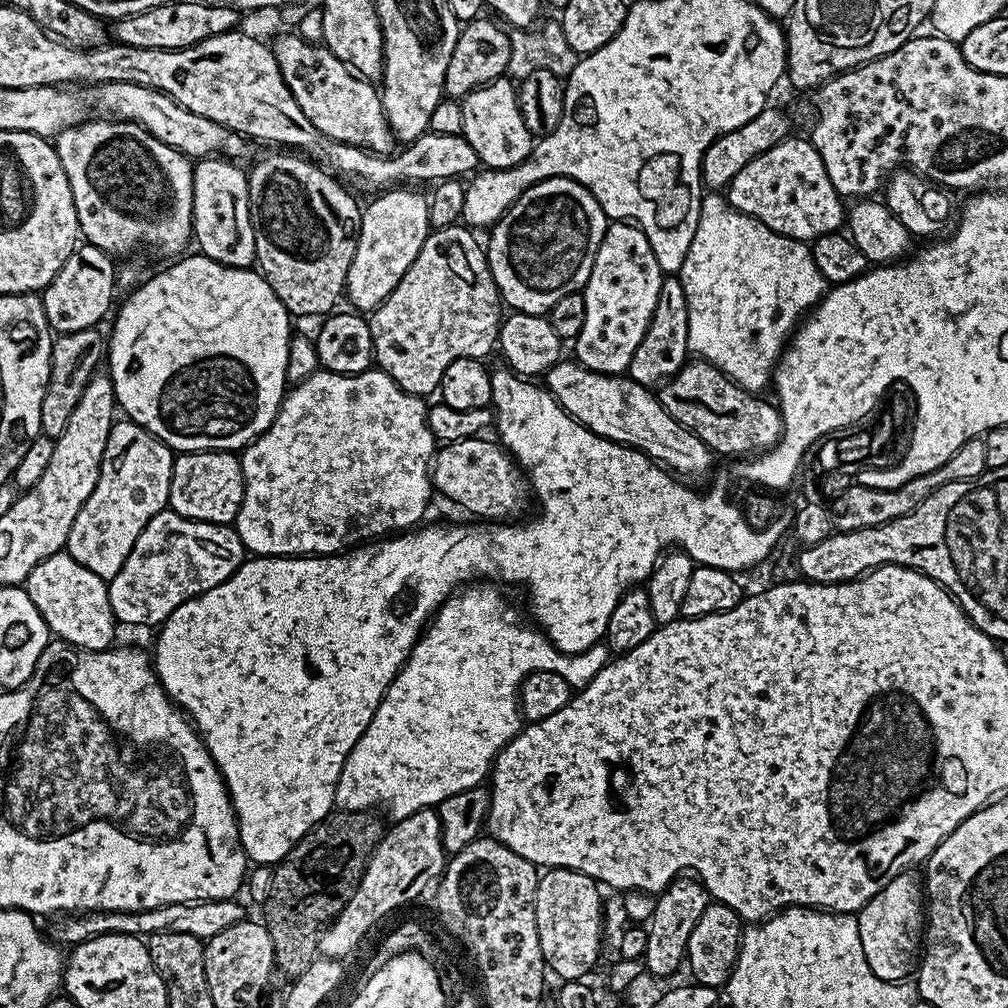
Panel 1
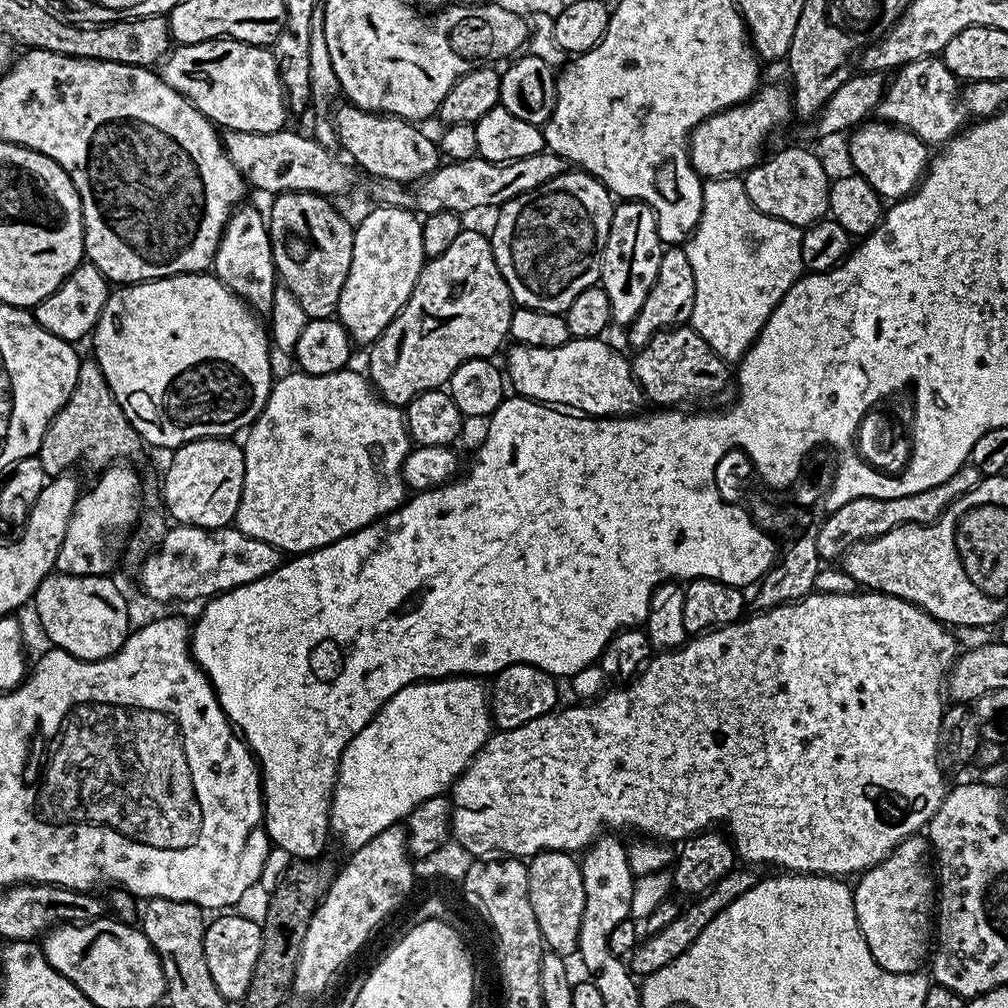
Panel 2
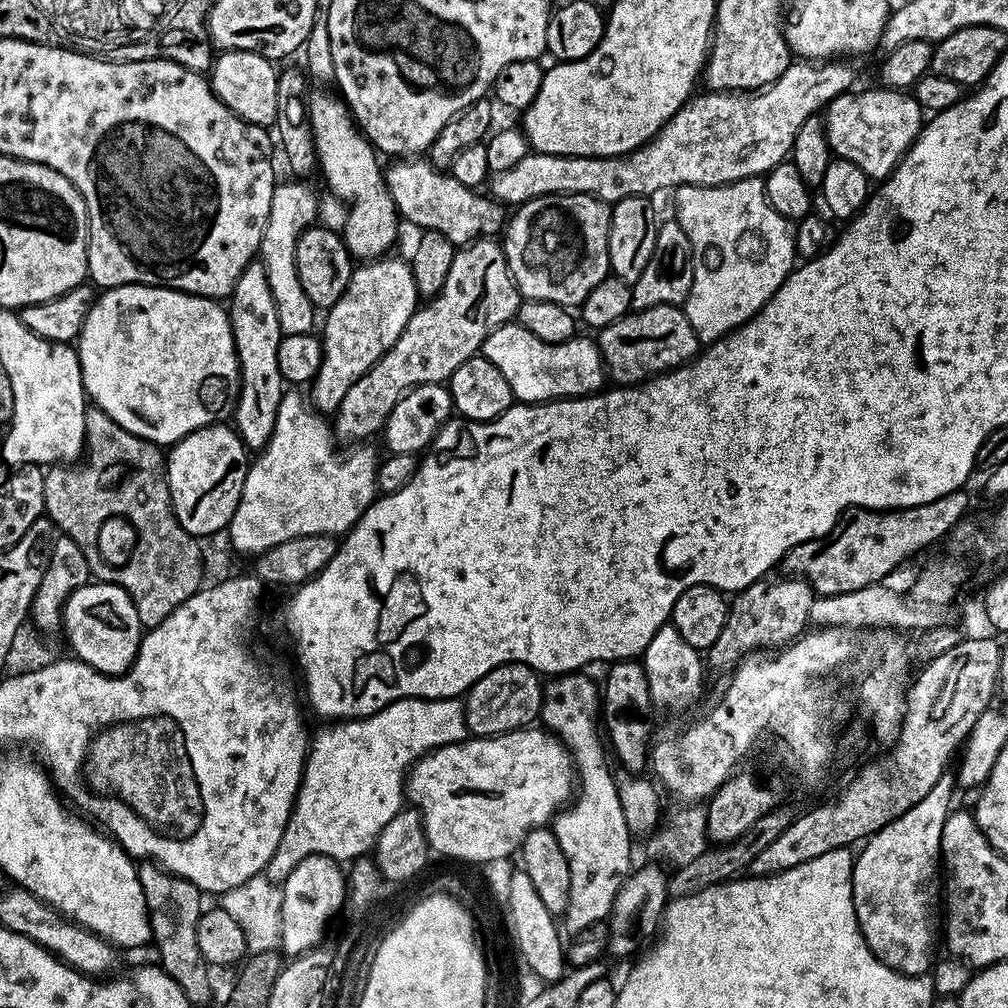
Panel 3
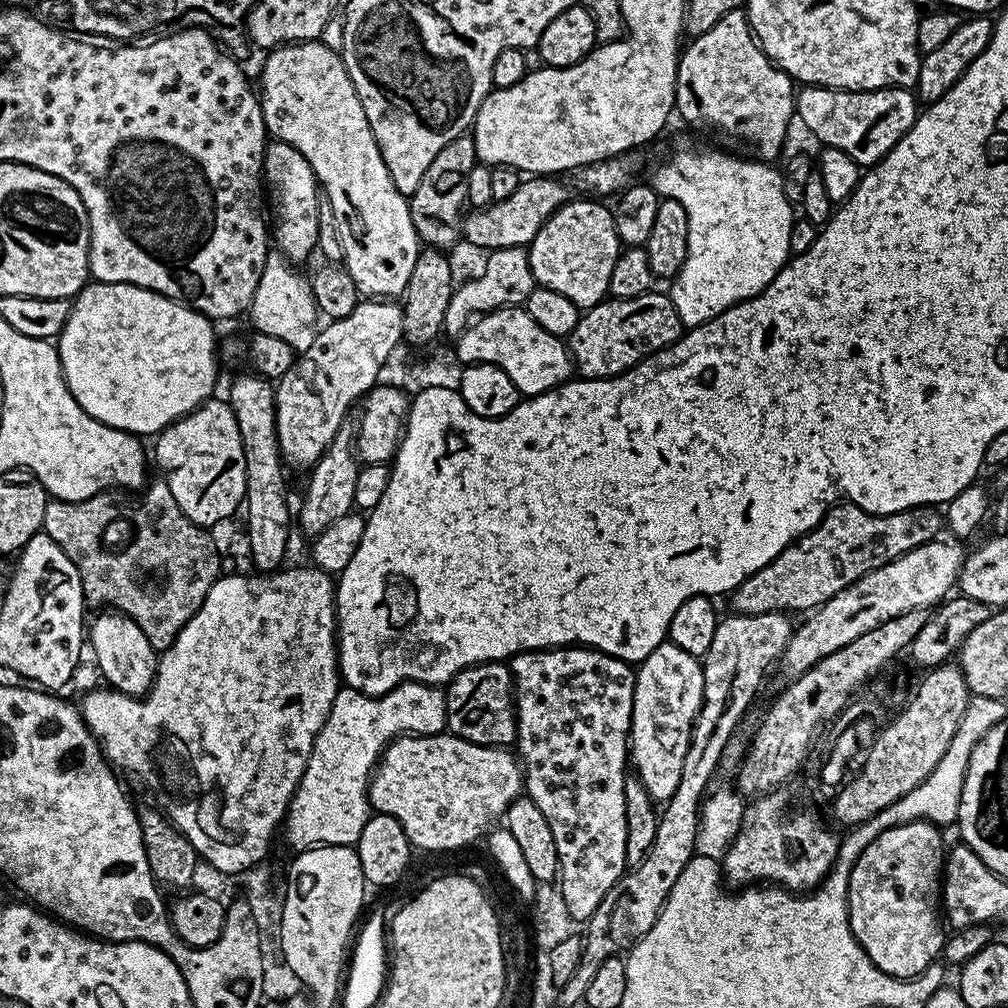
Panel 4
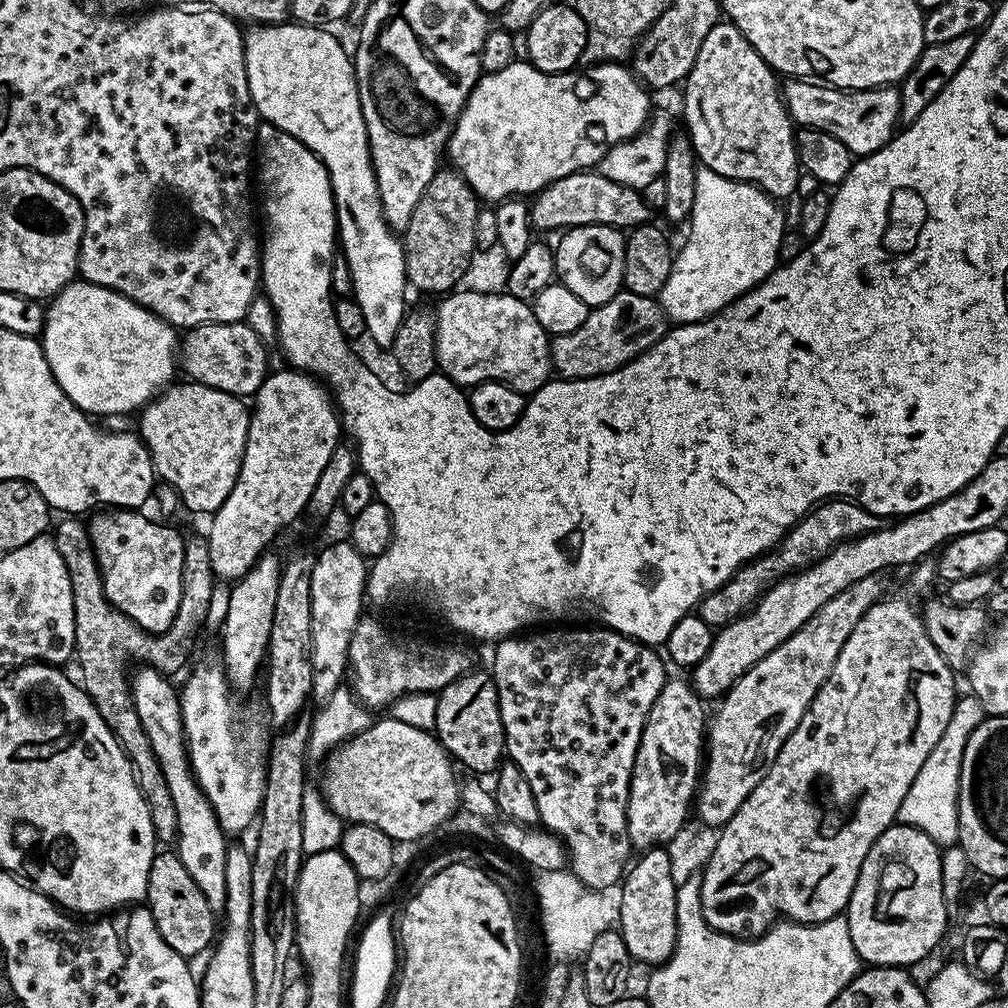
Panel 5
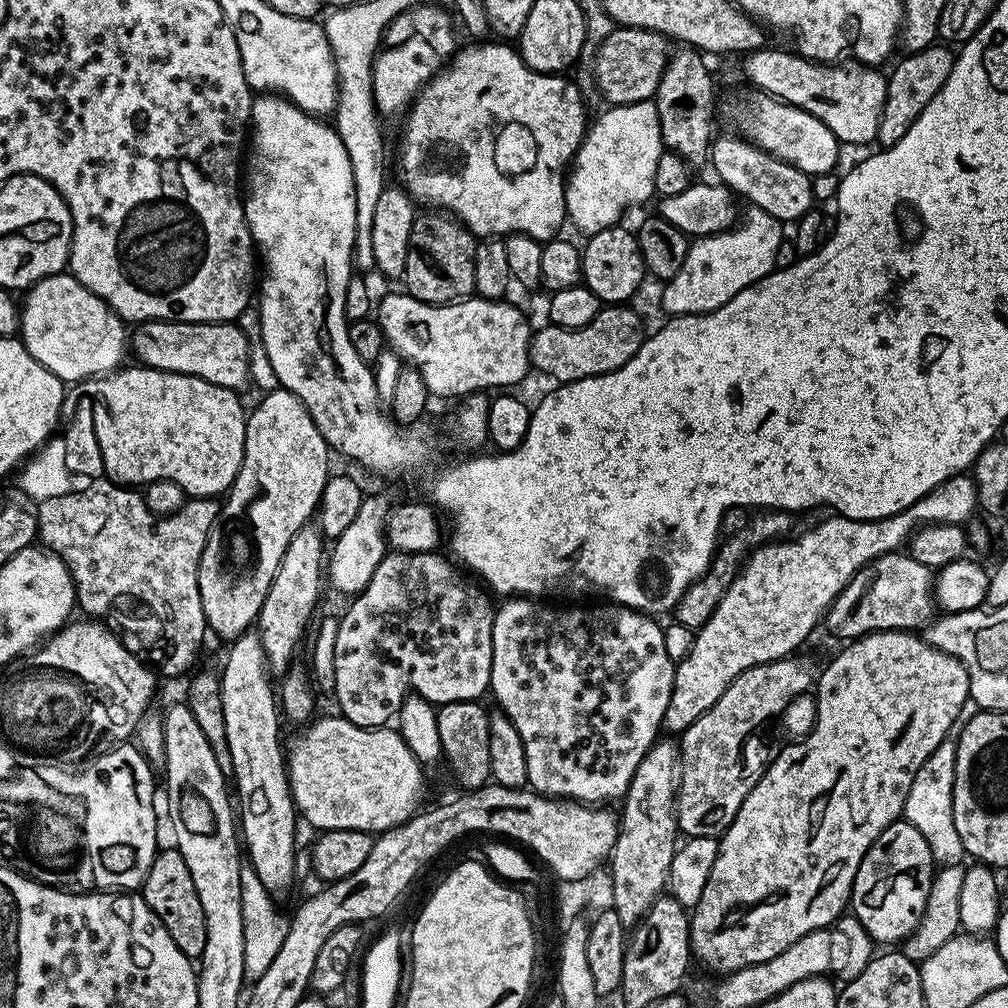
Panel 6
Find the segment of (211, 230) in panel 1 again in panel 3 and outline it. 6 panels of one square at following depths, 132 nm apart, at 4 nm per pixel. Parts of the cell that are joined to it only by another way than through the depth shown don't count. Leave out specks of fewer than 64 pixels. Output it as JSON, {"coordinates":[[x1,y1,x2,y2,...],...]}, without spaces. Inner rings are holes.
{"coordinates":[[253,262,242,270,238,282,234,286,230,299,226,304,228,321,232,327,232,337,236,347,236,357,240,363,240,397,236,400,234,427,240,433,245,448,259,450,270,442,270,434,274,434,274,422,278,418,278,406,286,391,286,381,280,369,280,323,278,322,278,306,274,302,274,294,270,294,270,282,266,282,266,270,263,263]]}

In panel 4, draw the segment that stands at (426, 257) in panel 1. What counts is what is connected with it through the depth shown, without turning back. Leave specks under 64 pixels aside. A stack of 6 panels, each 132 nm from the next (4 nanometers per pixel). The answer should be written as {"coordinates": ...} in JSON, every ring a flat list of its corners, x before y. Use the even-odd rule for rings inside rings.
{"coordinates":[[527,247,498,248,488,253,486,270,474,278,459,285,452,293,449,309,446,310,443,331,459,334,477,314,493,312,496,308,520,306,528,299,528,295,538,287,534,274,530,270,530,258],[345,422,307,473,308,485,304,488,304,501,300,504,300,528,308,538,322,534,330,522,353,511,354,482,358,482,360,470,361,465,354,455,354,428,351,423]]}

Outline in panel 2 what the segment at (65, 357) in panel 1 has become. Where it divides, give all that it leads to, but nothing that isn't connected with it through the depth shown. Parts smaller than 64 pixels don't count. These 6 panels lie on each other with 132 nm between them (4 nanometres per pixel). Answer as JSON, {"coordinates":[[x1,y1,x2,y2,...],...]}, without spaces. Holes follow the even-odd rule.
{"coordinates":[[95,358,81,359,78,382,74,386,70,398,60,407,59,414,48,423,48,429,40,443,38,455,42,462,45,477,63,476,69,470,72,470,75,464,93,464,97,470,103,470,117,462,131,461,131,456,139,454,140,447,142,447,140,435,134,430,130,418,126,418,122,406,118,406,98,362]]}

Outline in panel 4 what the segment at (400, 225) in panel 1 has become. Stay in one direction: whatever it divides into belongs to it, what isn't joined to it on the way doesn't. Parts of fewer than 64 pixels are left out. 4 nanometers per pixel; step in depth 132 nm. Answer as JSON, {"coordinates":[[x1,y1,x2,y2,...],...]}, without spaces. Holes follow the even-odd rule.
{"coordinates":[[364,298,346,314,346,318,338,318,325,323,317,331,310,350,299,353,298,359,292,363,290,370,275,381,276,394,276,438,280,454,285,465,293,464,296,468,307,469,330,446,337,430,346,422,344,416,352,403,359,401,364,393,377,385,380,364,386,361,390,350,402,342,403,310,399,303,388,298]]}

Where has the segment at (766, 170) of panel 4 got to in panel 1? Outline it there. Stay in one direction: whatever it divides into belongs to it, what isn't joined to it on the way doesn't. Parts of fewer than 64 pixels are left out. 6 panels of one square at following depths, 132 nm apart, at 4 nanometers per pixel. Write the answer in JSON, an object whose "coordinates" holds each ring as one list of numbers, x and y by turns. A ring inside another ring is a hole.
{"coordinates":[[708,194,701,199,698,230,694,230,694,242,690,242,690,250,686,250,686,262,682,262,678,275,682,286,686,290,686,306,690,310,689,349,699,359,708,360,715,368,721,368,735,384,739,384,741,388,746,388,753,394,759,393,761,391,759,388,767,380,769,383,777,359,785,347,786,341,797,327,798,321,820,303,820,299,824,297,826,291,826,281,822,278,822,274,818,274,818,266,814,266,812,249,805,241,795,240,770,230,765,224,754,219,753,216,742,214,739,210,732,207,727,199,720,194]]}

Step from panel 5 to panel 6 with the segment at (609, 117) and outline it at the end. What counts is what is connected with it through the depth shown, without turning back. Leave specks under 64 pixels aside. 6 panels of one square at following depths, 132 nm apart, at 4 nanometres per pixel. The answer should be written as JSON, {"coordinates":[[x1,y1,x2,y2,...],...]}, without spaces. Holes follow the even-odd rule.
{"coordinates":[[476,42,473,48,461,47,456,55,440,69,416,94,411,108,403,117,404,133,400,136,400,157,396,168,400,171,399,187,403,188,417,205,425,204,428,210,443,210,456,217,473,236,477,238,504,238,509,234,523,233,539,242,547,242,557,235,556,232,566,224,564,191,566,169,583,142,586,133,586,113,583,100,571,79,563,80,560,74,536,72,528,67,515,47,504,42,484,44]]}

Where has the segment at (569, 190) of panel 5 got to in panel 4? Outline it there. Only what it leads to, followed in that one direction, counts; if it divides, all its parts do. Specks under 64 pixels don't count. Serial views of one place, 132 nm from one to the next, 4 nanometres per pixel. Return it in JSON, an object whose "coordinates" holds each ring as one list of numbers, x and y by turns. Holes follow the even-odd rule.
{"coordinates":[[536,174,531,178,521,179,518,190,514,190,514,194,510,194,510,198,497,200,487,204,485,208,477,208,469,211,467,215,463,217,463,239,469,240,473,244,484,247,487,250,495,250,498,248,523,248,531,244,533,238,538,234,538,230,542,230,542,226,547,220,549,220,563,204,567,204,570,199,567,186,560,180,563,179,553,178,548,174]]}

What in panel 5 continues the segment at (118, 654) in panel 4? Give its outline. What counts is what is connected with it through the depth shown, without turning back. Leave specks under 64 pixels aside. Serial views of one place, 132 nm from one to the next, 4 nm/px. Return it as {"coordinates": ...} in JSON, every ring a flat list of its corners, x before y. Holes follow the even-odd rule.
{"coordinates":[[141,667,139,669,140,673,133,675,130,680,130,687,132,689,132,701,134,702,134,706,138,710,138,722,142,722,142,730,146,730,146,738,150,738,150,746,154,746,154,754,158,758,158,762,162,766,162,774,166,774,166,786,170,786,170,798,174,798,174,810,178,810,178,834,176,835,176,839,174,841,174,848,175,851,178,853,180,861,182,862,182,866,186,866,186,871,190,873,190,878,194,878,194,882,198,882,198,890,202,890,202,894,206,894,206,902,210,902,210,910,212,911,213,914,220,914,223,913,224,911,224,903,226,902,226,854,228,853,228,845,230,843,229,837,226,835,225,831,223,828,221,828,220,823,218,822,218,818,216,817,216,812,215,810,212,809,212,803,208,801,206,798,206,794,204,791,200,789,200,784,196,780,196,776,192,773,192,763,188,760,188,741,185,737,184,734,184,723,182,722,182,710,180,709,180,694,177,688,177,685,172,685,171,683,173,682,169,677,163,676,161,672,158,670,154,670,153,668,146,668,146,667]]}

